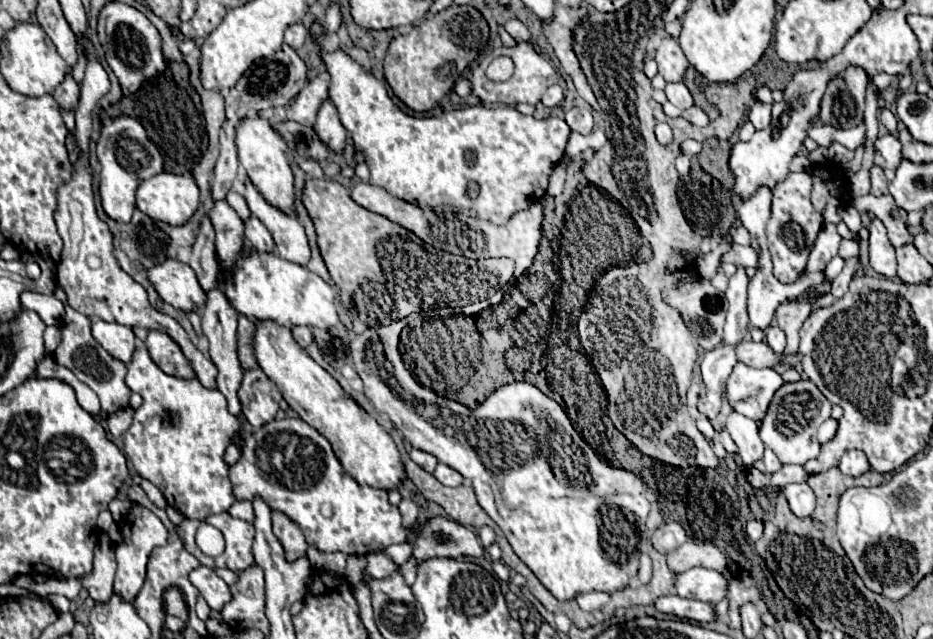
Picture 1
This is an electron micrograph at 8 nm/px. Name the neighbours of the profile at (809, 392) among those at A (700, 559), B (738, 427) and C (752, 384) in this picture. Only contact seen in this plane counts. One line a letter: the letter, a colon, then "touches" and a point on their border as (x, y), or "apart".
A: apart
B: touches (760, 437)
C: touches (770, 401)

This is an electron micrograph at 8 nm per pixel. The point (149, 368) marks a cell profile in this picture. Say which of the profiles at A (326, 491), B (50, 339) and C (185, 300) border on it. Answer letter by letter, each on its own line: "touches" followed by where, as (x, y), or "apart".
A: touches (231, 483)
B: apart
C: apart

